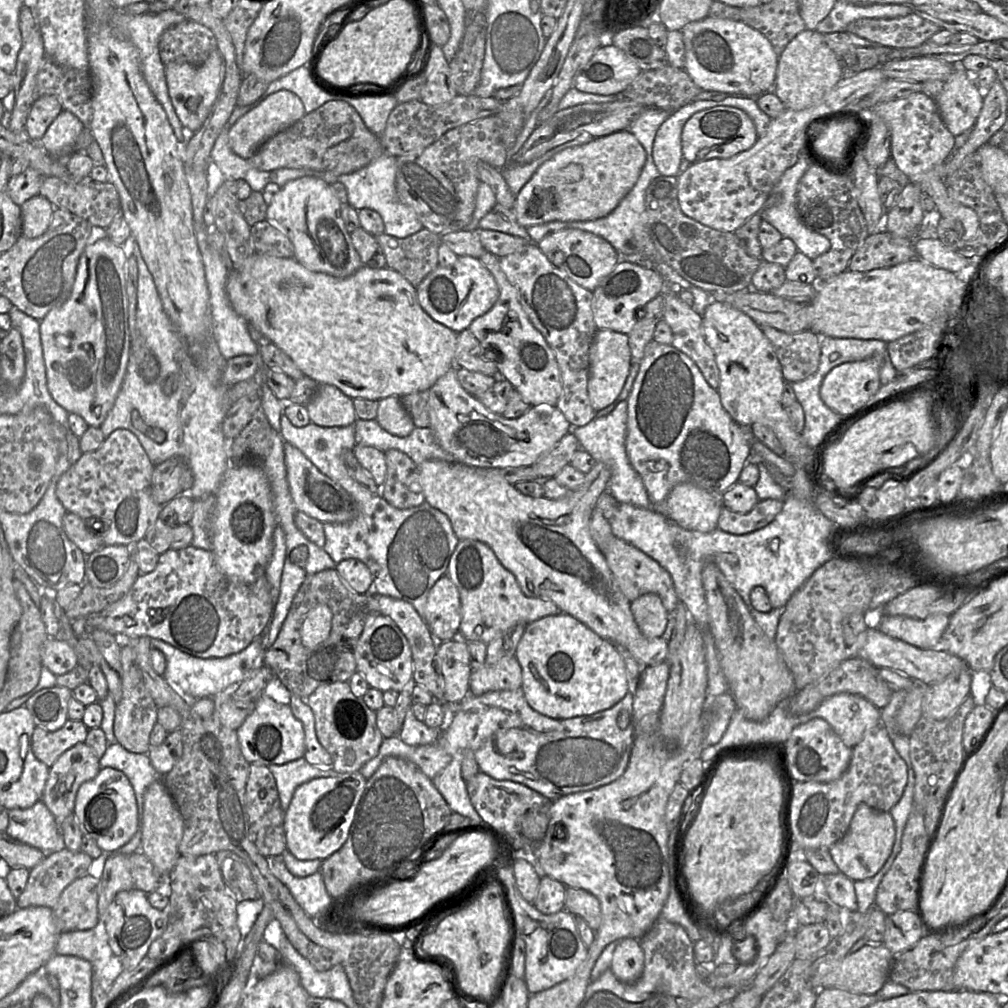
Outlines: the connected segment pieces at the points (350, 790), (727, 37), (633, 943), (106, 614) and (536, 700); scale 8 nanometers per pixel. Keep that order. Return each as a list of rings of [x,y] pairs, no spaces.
[[[357,771],[335,777],[315,778],[300,785],[285,812],[287,850],[298,860],[321,861],[338,851],[348,838],[367,780]]]
[[[706,17],[688,23],[681,32],[685,45],[685,71],[702,90],[749,97],[772,91],[779,55],[759,31],[742,21]]]
[[[624,938],[613,952],[611,971],[617,979],[625,983],[637,981],[644,969],[644,952],[637,939]]]
[[[190,544],[189,546],[182,549],[169,548],[167,551],[160,554],[156,568],[152,572],[148,574],[140,574],[128,593],[123,598],[100,612],[88,615],[86,617],[86,625],[87,629],[89,630],[103,630],[116,637],[119,637],[120,640],[134,639],[141,636],[158,638],[191,656],[203,659],[221,658],[242,651],[247,646],[249,646],[253,640],[255,640],[257,637],[260,637],[271,621],[274,607],[275,603],[271,597],[270,586],[265,574],[258,577],[252,584],[234,582],[220,571],[211,551],[196,548]]]
[[[562,612],[528,624],[515,656],[522,669],[522,690],[528,704],[553,719],[607,710],[629,692],[626,666],[616,646]]]

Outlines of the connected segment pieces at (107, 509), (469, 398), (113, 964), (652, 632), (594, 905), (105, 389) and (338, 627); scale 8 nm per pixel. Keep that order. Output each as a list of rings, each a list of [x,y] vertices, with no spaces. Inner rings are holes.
[[[116,429],[98,449],[82,453],[61,475],[56,495],[67,511],[79,515],[92,528],[101,529],[105,545],[132,547],[145,538],[162,509],[149,491],[154,466],[135,434]]]
[[[453,366],[435,382],[429,389],[428,400],[430,428],[434,431],[438,444],[450,453],[456,462],[485,469],[532,466],[543,454],[550,451],[562,437],[571,432],[572,426],[556,406],[534,406],[517,419],[507,419],[489,411],[461,386],[456,376],[456,368]],[[541,412],[546,413],[545,418],[541,418]]]
[[[103,922],[93,928],[95,938],[95,954],[91,961],[95,976],[102,989],[108,993],[113,982],[123,972],[123,966],[119,958],[112,952],[108,935]]]
[[[653,593],[644,594],[631,603],[634,619],[647,638],[660,638],[669,620],[669,613],[660,597]]]
[[[566,888],[564,909],[572,915],[581,916],[594,932],[601,924],[601,908],[598,899],[583,889]]]
[[[95,231],[95,236],[79,258],[69,298],[40,320],[40,338],[48,390],[60,406],[69,413],[80,415],[92,427],[100,427],[112,409],[129,362],[131,336],[125,281],[128,256],[129,253],[124,246],[115,245],[103,236],[102,231]]]
[[[336,568],[321,571],[308,577],[293,599],[288,615],[276,641],[264,651],[264,665],[268,666],[292,694],[308,698],[318,687],[334,682],[349,682],[357,672],[355,648],[367,621],[378,613],[378,602],[372,593],[358,594],[352,591],[341,579]],[[318,605],[327,605],[332,612],[332,627],[329,637],[315,649],[304,647],[301,641],[302,625],[308,613]]]

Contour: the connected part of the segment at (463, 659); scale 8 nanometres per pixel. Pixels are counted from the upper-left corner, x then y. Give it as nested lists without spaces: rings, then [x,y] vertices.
[[[458,634],[456,639],[438,642],[436,669],[444,684],[444,701],[460,704],[470,691],[470,654],[467,642]]]

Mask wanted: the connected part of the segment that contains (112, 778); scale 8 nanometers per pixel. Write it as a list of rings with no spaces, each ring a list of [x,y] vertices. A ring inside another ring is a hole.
[[[111,767],[100,769],[96,777],[79,787],[74,814],[83,836],[93,839],[107,853],[114,853],[127,844],[140,827],[134,789],[122,771]]]

